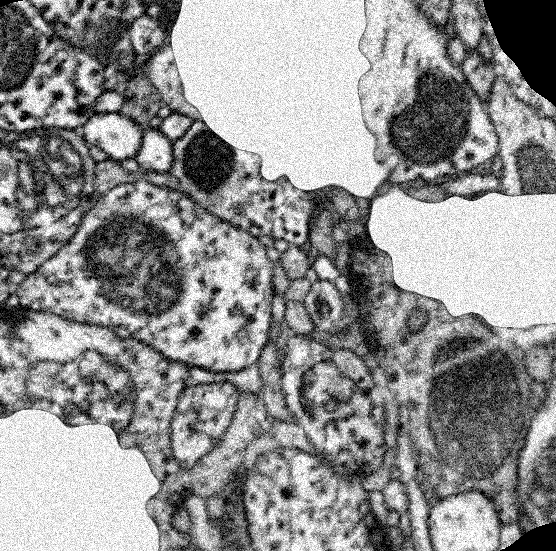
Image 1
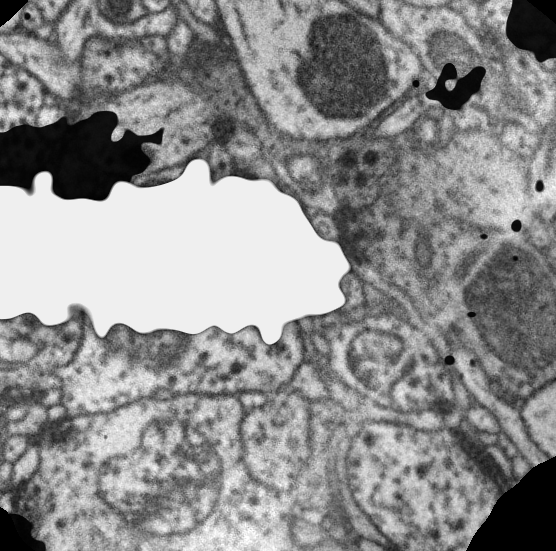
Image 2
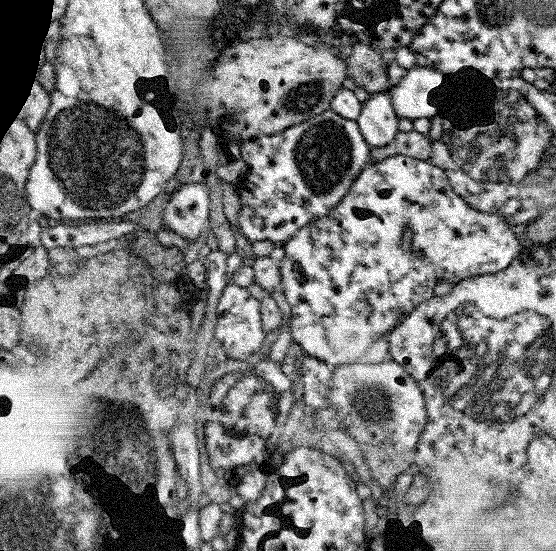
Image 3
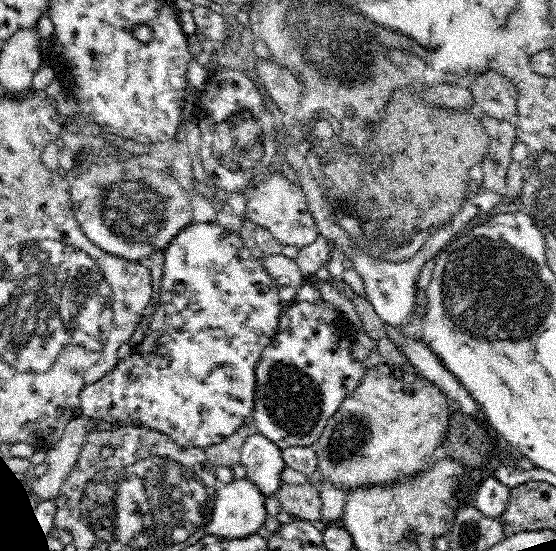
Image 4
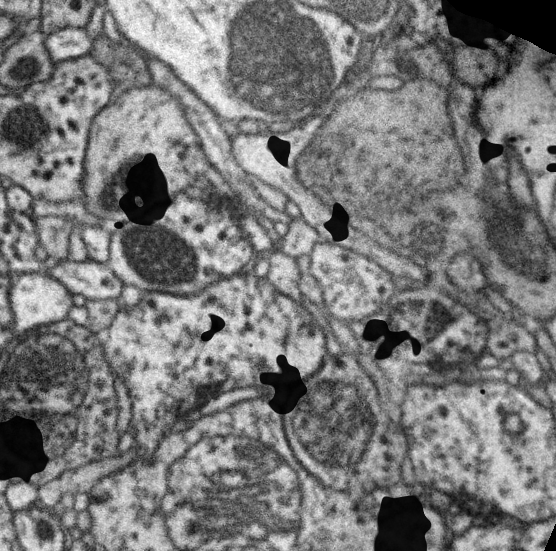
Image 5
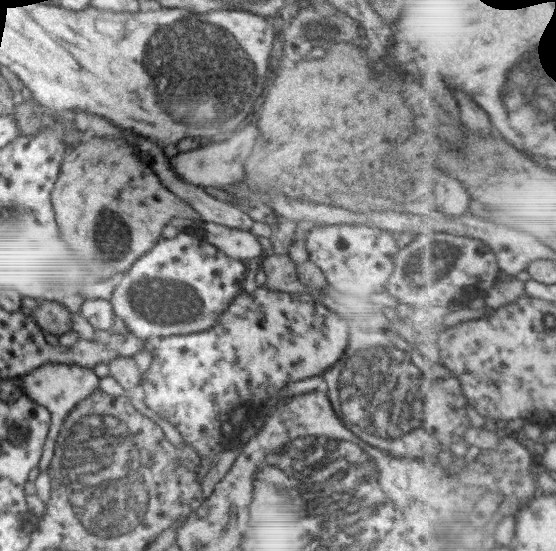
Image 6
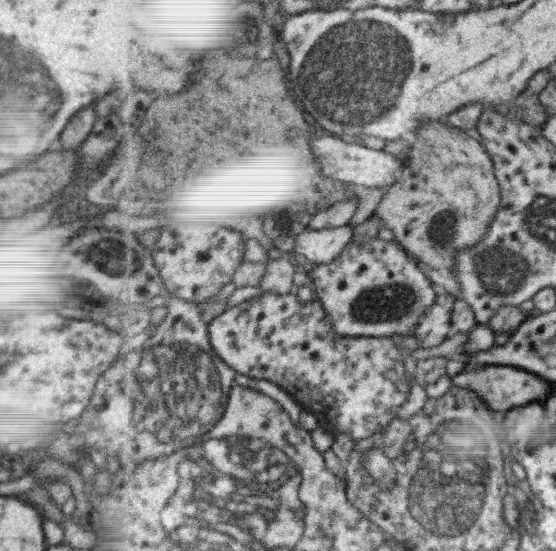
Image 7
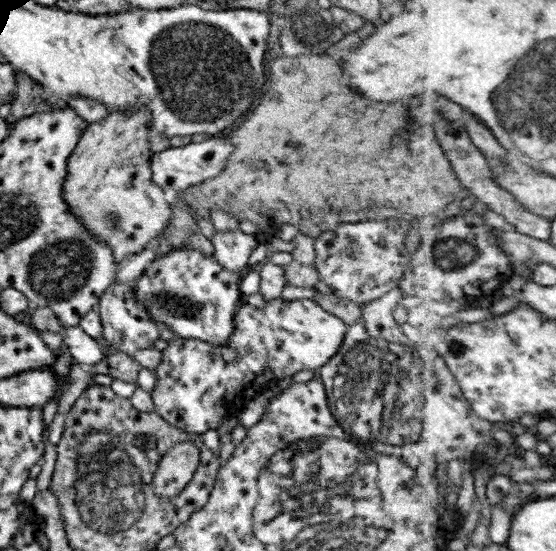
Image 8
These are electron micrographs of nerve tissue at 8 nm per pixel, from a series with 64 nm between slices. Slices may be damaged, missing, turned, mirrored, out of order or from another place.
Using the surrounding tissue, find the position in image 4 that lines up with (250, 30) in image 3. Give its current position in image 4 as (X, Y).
(420, 477)

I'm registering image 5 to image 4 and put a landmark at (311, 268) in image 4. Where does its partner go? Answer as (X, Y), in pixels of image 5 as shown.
(288, 242)

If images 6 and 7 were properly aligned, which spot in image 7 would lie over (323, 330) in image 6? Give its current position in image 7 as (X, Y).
(232, 330)

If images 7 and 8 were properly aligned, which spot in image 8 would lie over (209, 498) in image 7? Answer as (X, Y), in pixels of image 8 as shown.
(346, 498)

